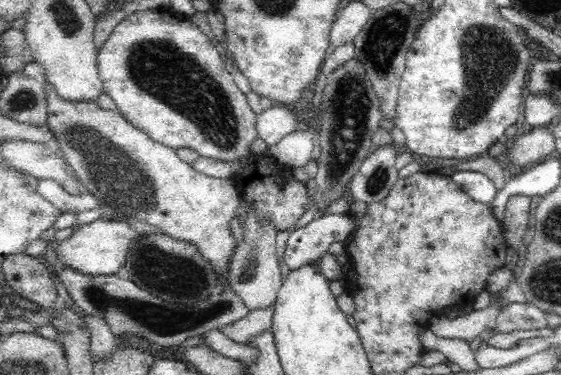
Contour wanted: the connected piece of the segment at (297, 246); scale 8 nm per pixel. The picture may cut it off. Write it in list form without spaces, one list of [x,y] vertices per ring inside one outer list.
[[[327,214],[314,220],[308,216],[285,240],[284,261],[291,271],[314,264],[333,242],[344,242],[352,231],[349,215]]]

